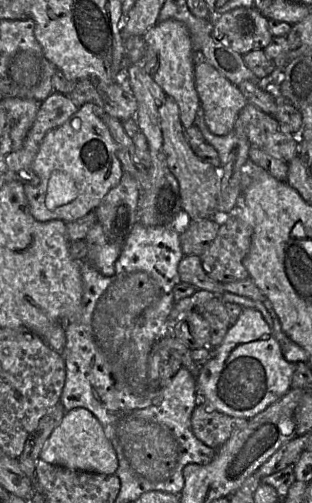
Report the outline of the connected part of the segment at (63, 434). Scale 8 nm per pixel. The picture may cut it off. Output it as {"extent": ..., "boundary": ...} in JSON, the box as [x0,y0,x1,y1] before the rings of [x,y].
{"extent":[39,408,118,475],"boundary":[[[85,408],[65,412],[60,424],[43,445],[39,458],[73,470],[113,475],[118,468],[116,452],[97,418]]]}

